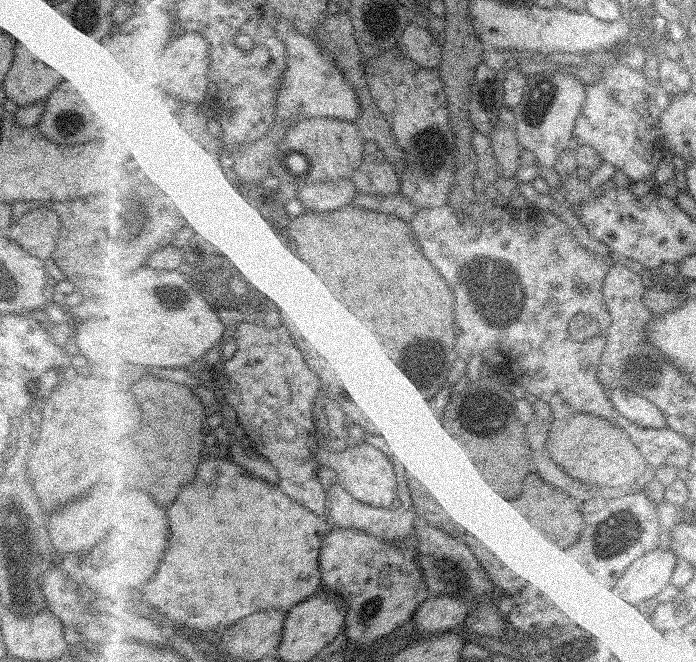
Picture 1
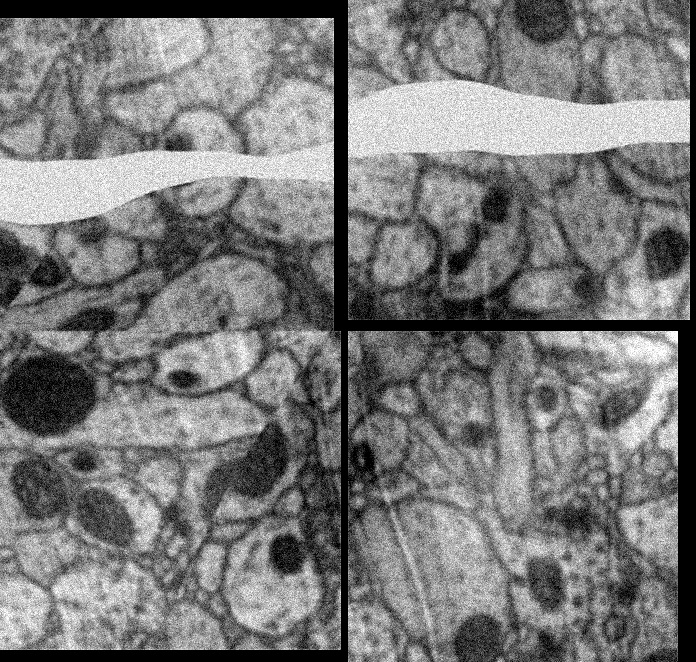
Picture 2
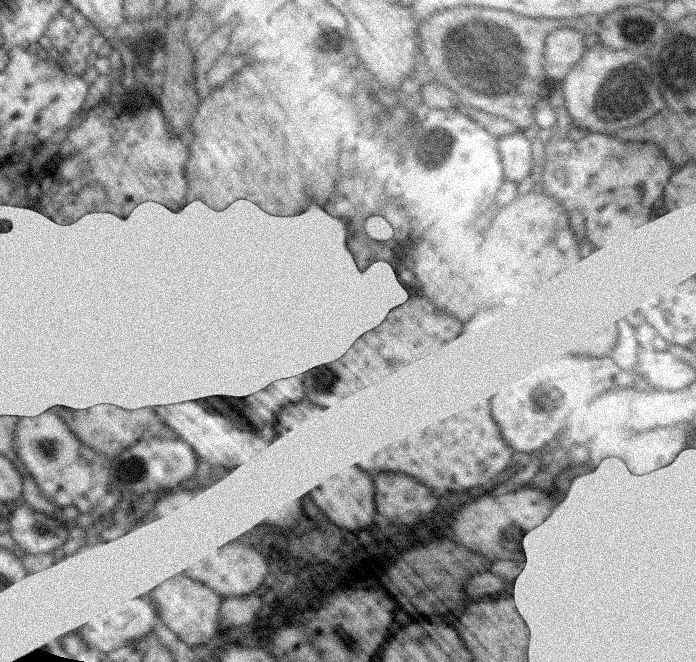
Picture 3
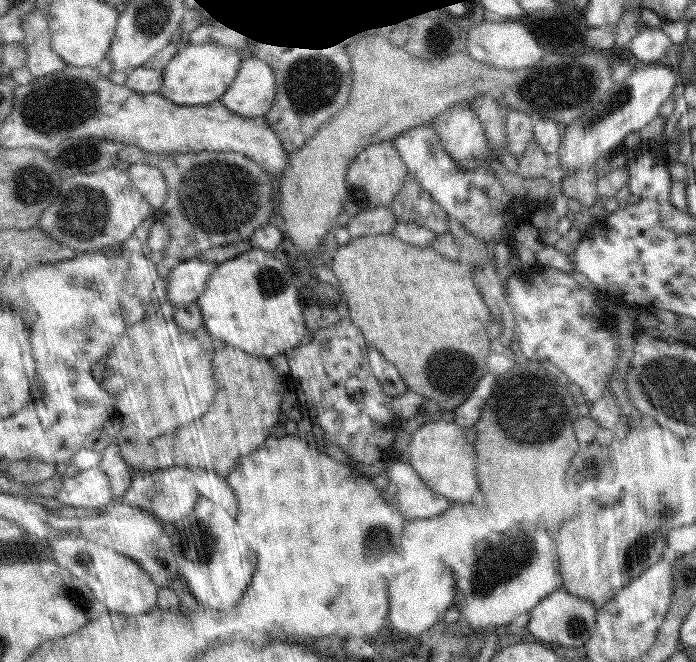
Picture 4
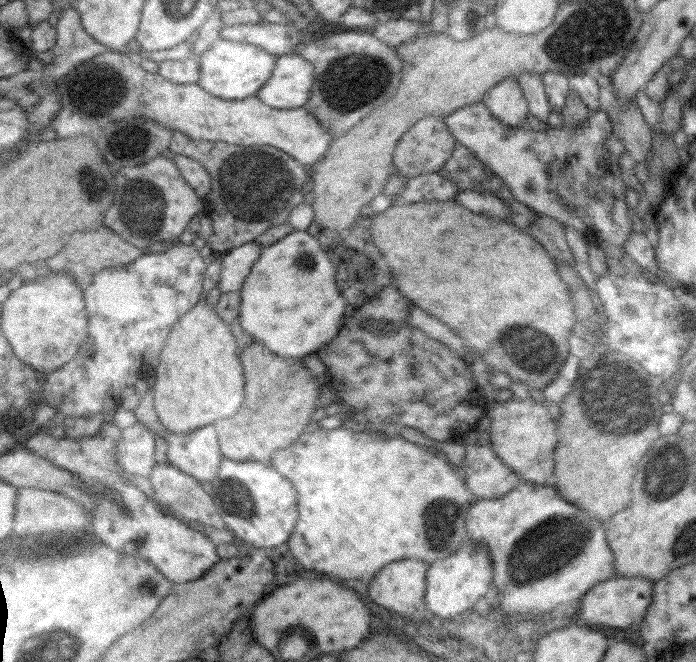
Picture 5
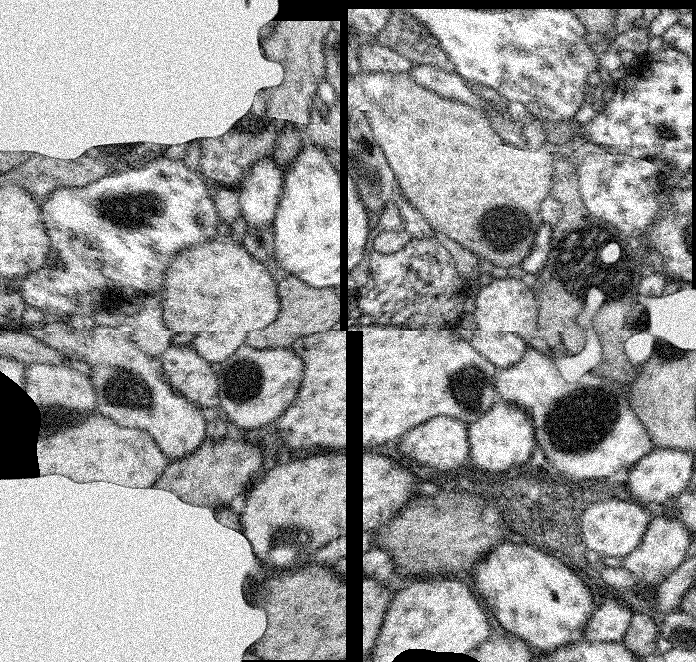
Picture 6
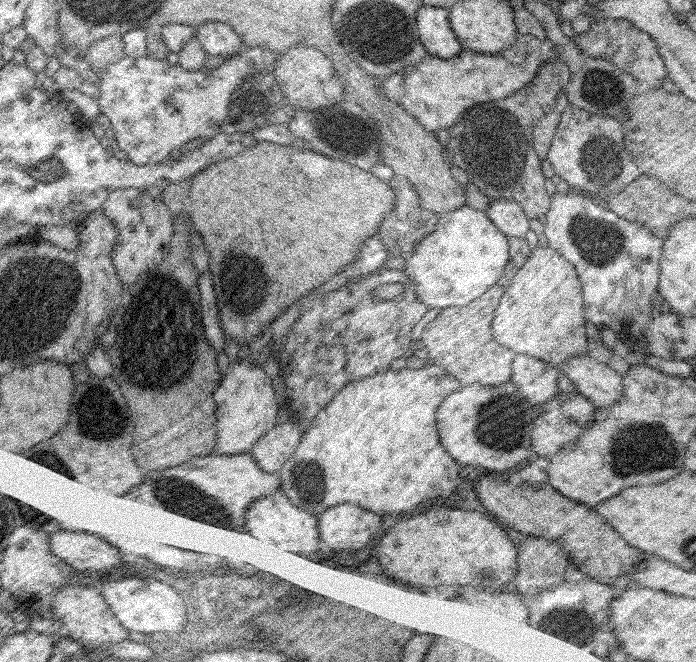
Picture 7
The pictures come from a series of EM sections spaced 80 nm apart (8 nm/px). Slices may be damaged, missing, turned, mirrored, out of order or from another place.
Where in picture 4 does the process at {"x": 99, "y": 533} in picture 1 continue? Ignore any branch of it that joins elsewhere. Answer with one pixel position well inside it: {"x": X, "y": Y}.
{"x": 172, "y": 494}

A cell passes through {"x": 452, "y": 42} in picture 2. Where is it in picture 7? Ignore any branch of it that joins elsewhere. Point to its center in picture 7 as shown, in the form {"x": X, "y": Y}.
{"x": 244, "y": 406}

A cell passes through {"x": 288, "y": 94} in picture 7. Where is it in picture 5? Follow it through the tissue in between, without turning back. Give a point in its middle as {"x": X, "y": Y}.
{"x": 427, "y": 148}

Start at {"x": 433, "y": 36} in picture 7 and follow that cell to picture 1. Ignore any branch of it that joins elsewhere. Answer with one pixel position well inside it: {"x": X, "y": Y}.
{"x": 185, "y": 66}

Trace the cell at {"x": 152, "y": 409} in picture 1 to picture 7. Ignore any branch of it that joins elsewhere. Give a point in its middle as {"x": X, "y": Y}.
{"x": 459, "y": 333}

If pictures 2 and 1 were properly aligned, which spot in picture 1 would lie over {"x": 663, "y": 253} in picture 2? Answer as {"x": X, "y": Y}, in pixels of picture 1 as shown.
{"x": 612, "y": 538}

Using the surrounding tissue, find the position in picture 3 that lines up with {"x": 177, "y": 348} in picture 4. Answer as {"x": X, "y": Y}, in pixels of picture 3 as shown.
{"x": 510, "y": 216}

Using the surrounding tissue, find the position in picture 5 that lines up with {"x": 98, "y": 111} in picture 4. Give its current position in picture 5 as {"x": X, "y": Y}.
{"x": 132, "y": 99}

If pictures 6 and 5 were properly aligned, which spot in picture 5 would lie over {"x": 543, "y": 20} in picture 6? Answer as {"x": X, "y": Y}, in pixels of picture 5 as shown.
{"x": 584, "y": 127}

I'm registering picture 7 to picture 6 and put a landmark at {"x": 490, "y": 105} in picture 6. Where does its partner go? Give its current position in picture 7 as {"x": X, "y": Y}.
{"x": 198, "y": 157}

